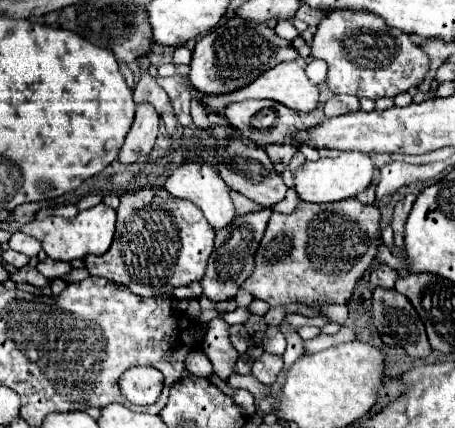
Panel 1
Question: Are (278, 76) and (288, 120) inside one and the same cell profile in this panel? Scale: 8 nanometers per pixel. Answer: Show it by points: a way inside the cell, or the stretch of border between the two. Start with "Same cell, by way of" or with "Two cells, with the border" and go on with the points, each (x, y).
Two cells, with the border (222, 112), (228, 104), (233, 104), (234, 102), (249, 99), (270, 99), (280, 101), (288, 106), (288, 108), (297, 110), (299, 113)

